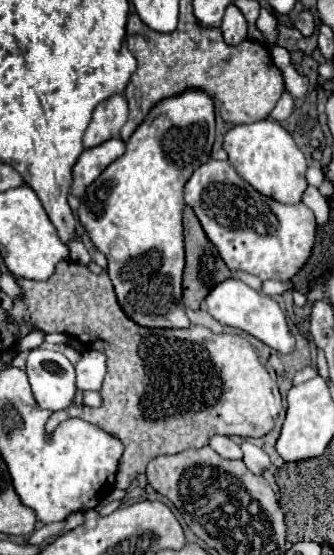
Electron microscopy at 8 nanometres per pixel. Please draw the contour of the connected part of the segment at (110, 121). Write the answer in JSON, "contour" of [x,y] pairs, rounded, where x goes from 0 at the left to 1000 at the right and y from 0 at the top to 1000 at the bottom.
{"contour":[[[347,169],[341,177],[323,177],[317,184],[293,187],[275,220],[251,241],[251,267],[263,270],[299,263],[317,252],[353,249],[359,231],[377,223],[377,216],[383,216],[383,187],[371,173]]]}

